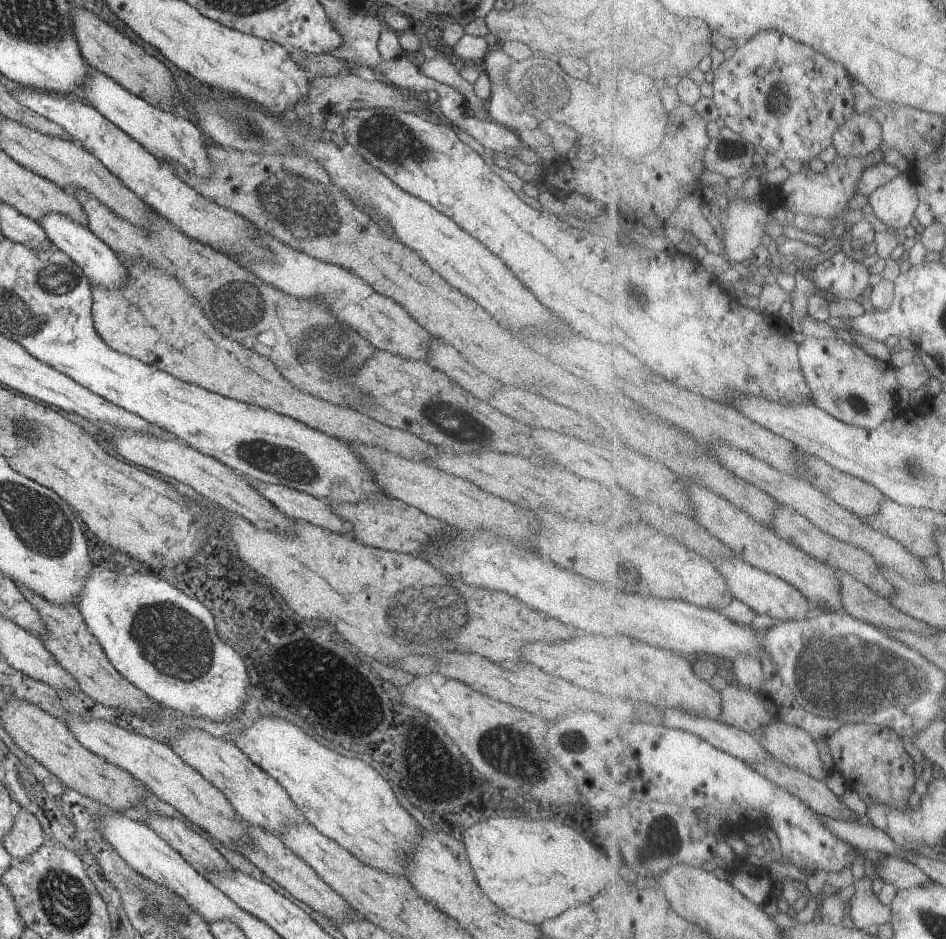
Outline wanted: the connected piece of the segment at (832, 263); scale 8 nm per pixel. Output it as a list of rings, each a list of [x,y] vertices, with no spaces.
[[[836,249],[832,256],[818,261],[818,266],[813,268],[811,280],[816,288],[829,290],[840,302],[845,303],[847,300],[860,298],[866,288],[871,286],[870,267],[864,262],[852,260],[848,254]]]

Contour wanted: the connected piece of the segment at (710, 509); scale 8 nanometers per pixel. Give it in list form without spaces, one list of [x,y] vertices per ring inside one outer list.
[[[692,484],[690,488],[692,500],[698,506],[698,520],[706,526],[711,534],[722,540],[726,545],[734,548],[740,558],[750,562],[761,570],[776,574],[784,578],[788,583],[794,584],[802,593],[814,602],[816,608],[823,608],[826,605],[829,610],[845,610],[841,579],[838,569],[829,563],[823,562],[808,552],[799,548],[796,544],[785,540],[770,526],[765,526],[753,515],[741,510],[734,502],[719,496],[711,489]]]

